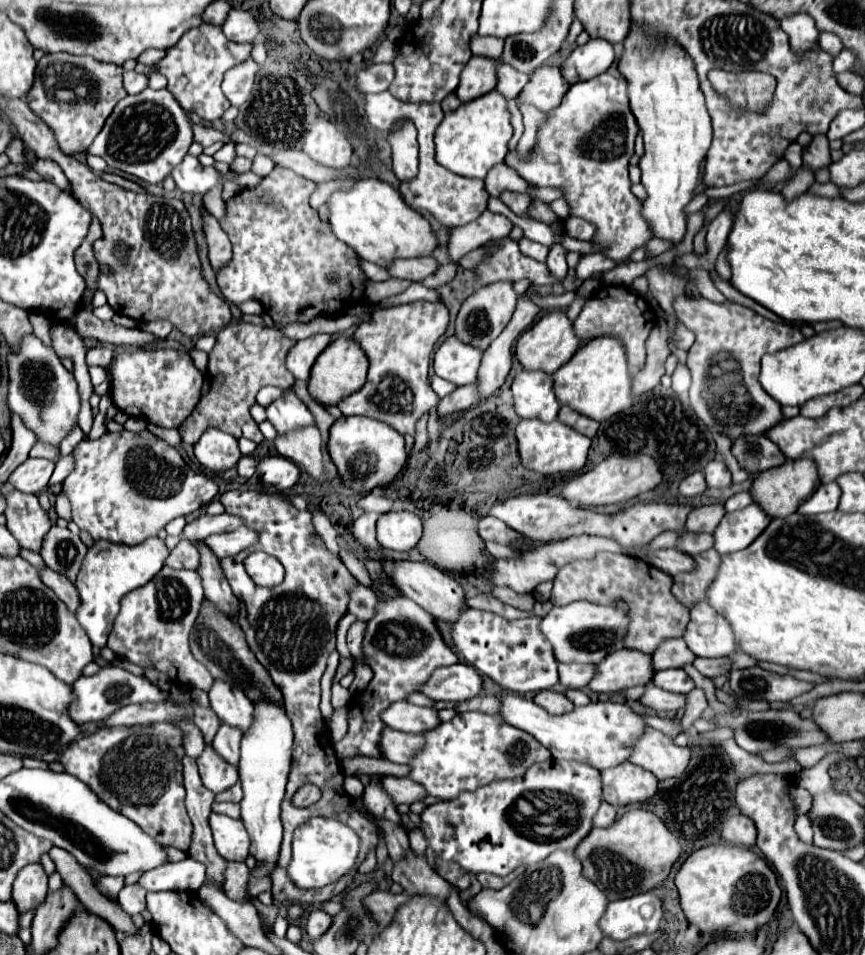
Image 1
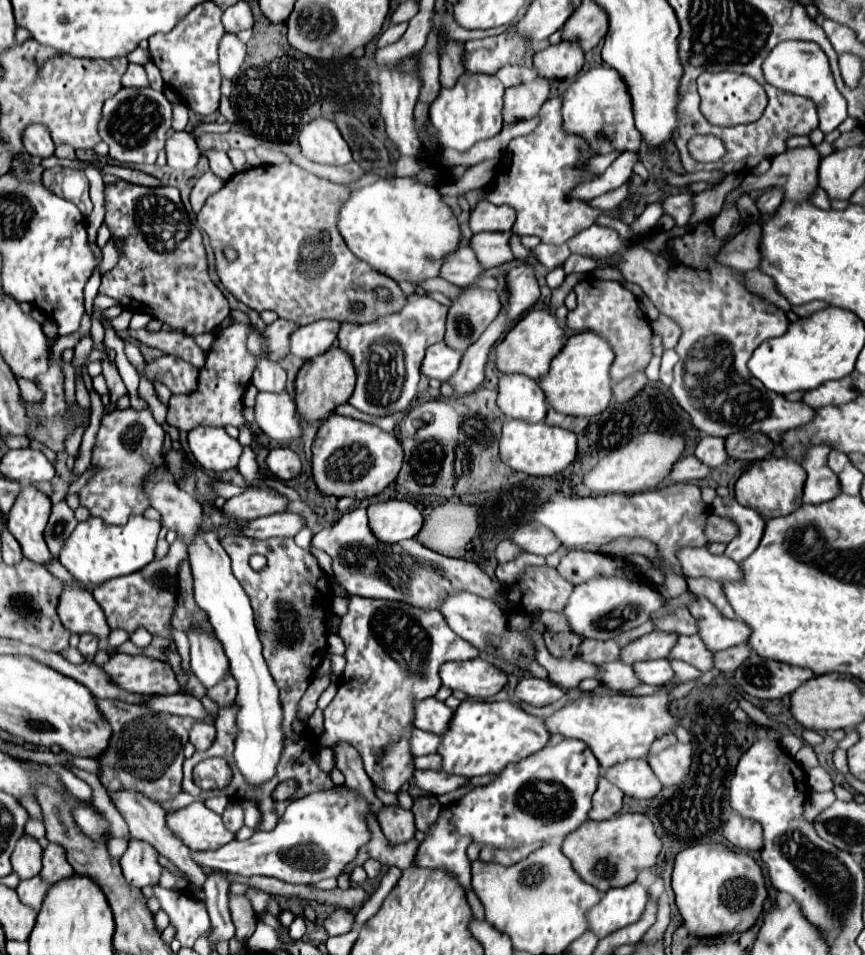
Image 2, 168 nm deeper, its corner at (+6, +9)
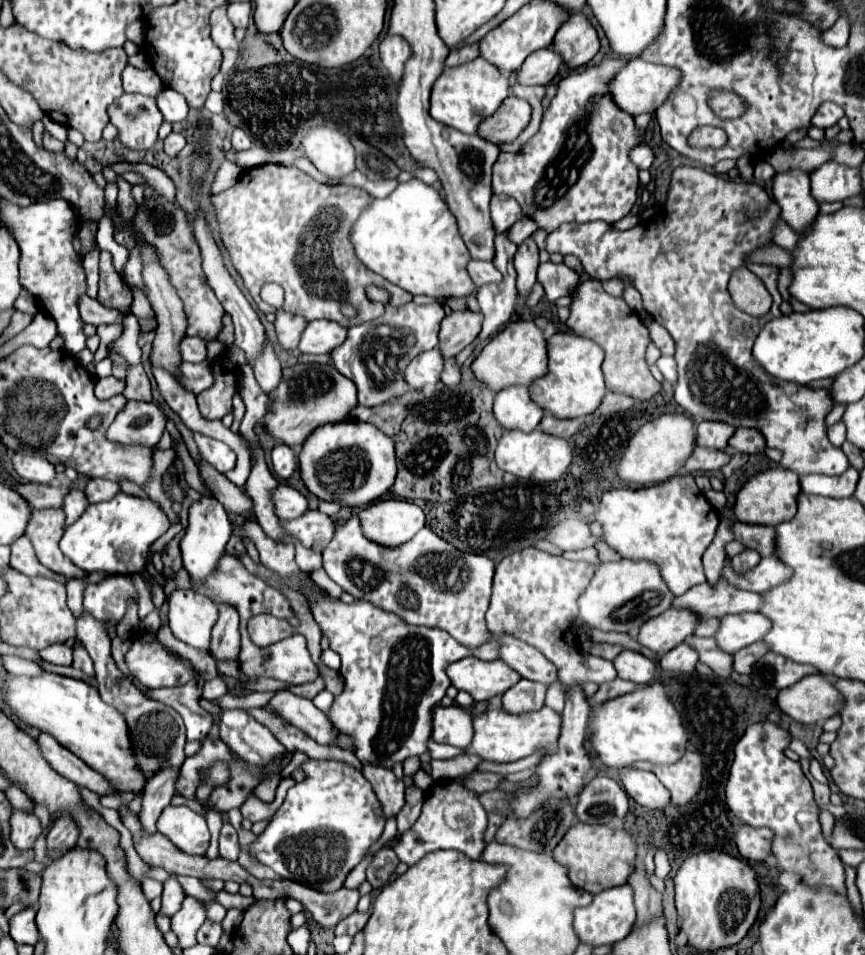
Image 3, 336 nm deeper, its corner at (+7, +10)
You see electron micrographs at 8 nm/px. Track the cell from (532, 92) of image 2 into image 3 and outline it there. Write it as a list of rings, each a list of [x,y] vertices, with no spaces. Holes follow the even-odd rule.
[[[509,95],[501,107],[483,121],[479,127],[479,137],[499,145],[505,141],[513,141],[529,123],[531,119],[531,105],[515,95]]]

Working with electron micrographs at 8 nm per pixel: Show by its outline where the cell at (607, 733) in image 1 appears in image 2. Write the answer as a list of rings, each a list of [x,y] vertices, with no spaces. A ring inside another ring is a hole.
[[[674,676],[672,682],[664,684],[658,692],[650,696],[586,696],[564,706],[556,714],[544,718],[544,722],[548,732],[560,732],[566,738],[578,738],[586,742],[588,748],[594,752],[596,760],[600,762],[600,766],[606,770],[624,760],[646,758],[654,740],[662,738],[664,734],[674,734],[680,720],[670,714],[668,700],[670,690],[678,684],[680,680]]]

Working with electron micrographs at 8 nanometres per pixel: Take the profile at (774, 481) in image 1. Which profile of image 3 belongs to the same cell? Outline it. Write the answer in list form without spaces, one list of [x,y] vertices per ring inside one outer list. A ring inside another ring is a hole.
[[[773,467],[773,469],[753,475],[741,487],[741,491],[737,493],[733,511],[735,511],[735,517],[739,517],[741,521],[751,521],[751,523],[761,523],[761,525],[779,525],[779,523],[795,517],[799,493],[801,493],[799,475],[785,467]]]

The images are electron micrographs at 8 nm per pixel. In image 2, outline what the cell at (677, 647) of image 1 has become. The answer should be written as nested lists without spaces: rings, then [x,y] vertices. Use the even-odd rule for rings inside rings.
[[[680,636],[670,652],[670,658],[678,658],[698,668],[700,672],[712,670],[712,652],[704,646],[700,636]]]

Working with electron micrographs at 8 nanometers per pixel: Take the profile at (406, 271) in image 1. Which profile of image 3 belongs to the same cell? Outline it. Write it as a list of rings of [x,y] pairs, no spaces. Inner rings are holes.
[[[471,259],[467,263],[467,273],[475,281],[477,287],[481,287],[485,283],[497,283],[497,281],[501,281],[501,273],[493,267],[491,261],[475,261],[475,259]]]

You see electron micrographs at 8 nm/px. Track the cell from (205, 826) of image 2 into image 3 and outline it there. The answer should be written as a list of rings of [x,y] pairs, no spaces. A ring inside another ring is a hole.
[[[167,805],[157,821],[157,831],[185,853],[205,855],[209,849],[211,833],[207,829],[207,821],[201,813],[189,809],[187,805]]]

